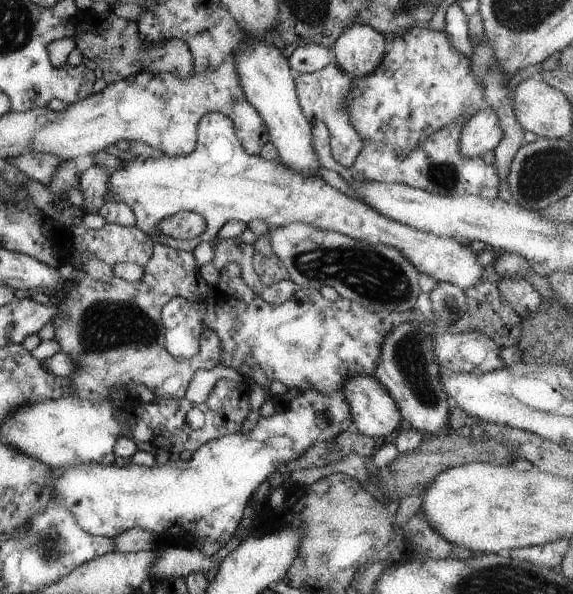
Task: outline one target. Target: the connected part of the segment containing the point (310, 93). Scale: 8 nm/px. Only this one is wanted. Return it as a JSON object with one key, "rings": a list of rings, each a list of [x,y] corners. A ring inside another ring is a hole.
{"rings":[[[336,63],[328,64],[314,73],[299,73],[295,78],[298,101],[303,114],[311,124],[322,122],[328,126],[333,158],[346,167],[357,158],[363,146],[360,134],[353,128],[346,113],[351,81],[351,76]]]}

